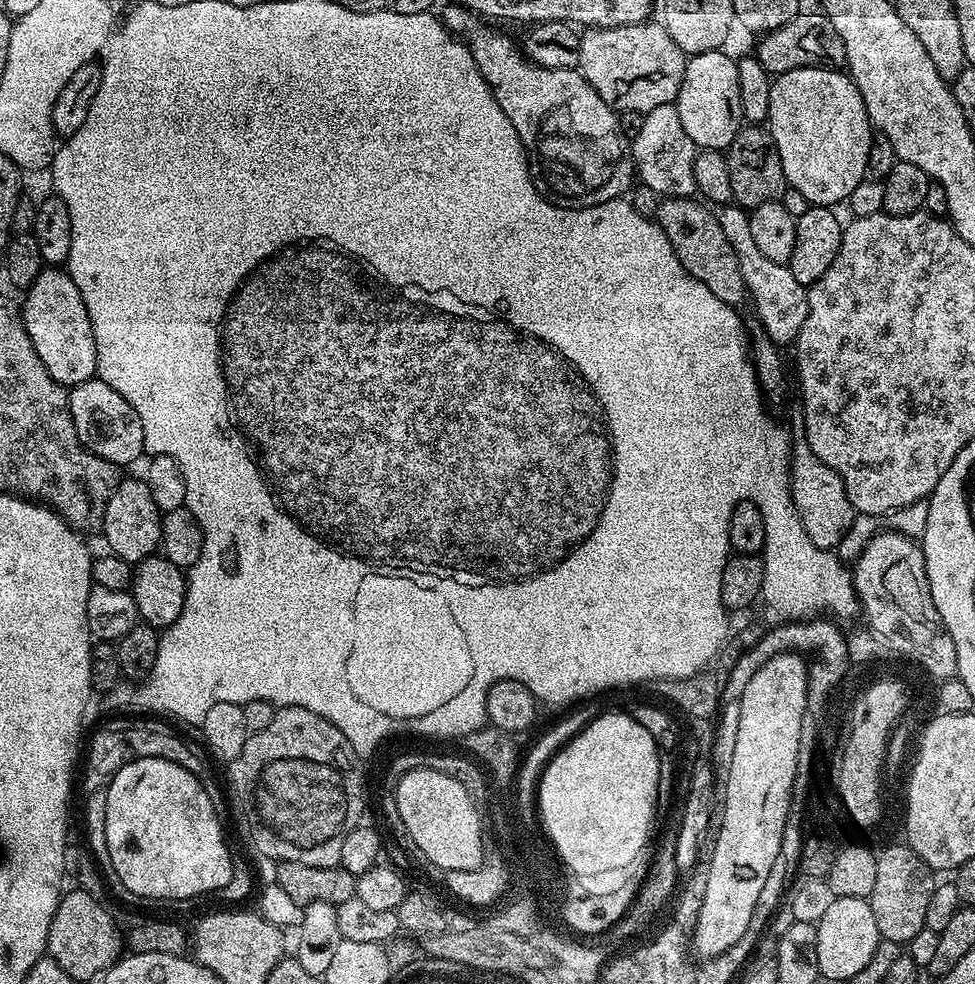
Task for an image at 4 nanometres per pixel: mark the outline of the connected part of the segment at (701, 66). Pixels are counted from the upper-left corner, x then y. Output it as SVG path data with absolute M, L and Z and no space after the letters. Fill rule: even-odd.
M727 51L698 52L687 57L684 66L682 86L678 90L674 101L678 110L678 118L682 118L682 126L686 134L696 143L697 149L715 148L727 150L734 138L739 134L744 120L744 111L740 105L740 91L738 90L738 63L727 56Z

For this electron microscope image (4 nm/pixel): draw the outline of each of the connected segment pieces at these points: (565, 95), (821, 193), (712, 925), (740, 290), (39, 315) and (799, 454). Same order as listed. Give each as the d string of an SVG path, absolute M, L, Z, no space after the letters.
M463 3L446 5L442 19L444 27L453 34L472 32L472 37L467 37L466 43L472 51L474 62L490 86L498 106L502 106L502 114L510 118L510 126L514 126L520 143L528 153L528 169L534 186L545 198L563 208L589 208L623 197L627 193L624 191L631 186L632 180L634 184L632 145L622 134L619 115L610 106L606 106L602 98L598 98L594 86L586 82L579 70L550 70L532 63L525 57L517 41L515 44L510 37L500 32L492 33L480 28L481 21Z
M795 68L789 72L779 73L773 79L772 89L770 90L770 110L766 121L766 128L772 133L772 138L776 143L778 154L781 156L782 170L785 172L787 183L802 198L806 198L812 206L836 206L836 203L847 201L848 196L854 190L854 186L861 184L869 175L869 160L871 158L871 148L874 141L874 129L870 118L866 114L866 102L858 90L858 86L853 82L847 71L834 68Z
M795 652L778 654L770 658L770 662L766 662L766 666L762 666L762 670L754 674L754 678L750 678L746 690L742 690L741 718L738 720L738 736L734 741L729 785L726 786L726 814L723 815L722 832L710 858L706 900L702 902L696 929L690 936L691 951L696 951L700 958L718 956L738 942L748 926L754 902L769 877L770 866L778 855L783 824L786 822L791 800L791 788L795 782L803 716L810 707L810 668L808 672L804 660L803 655Z
M670 196L661 199L654 219L666 238L670 238L670 246L674 246L674 254L678 254L684 269L698 278L706 290L718 294L718 298L727 304L740 306L743 300L745 303L748 287L742 278L736 252L730 242L726 242L726 234L722 234L719 215L707 203L696 198Z
M60 266L41 268L38 278L23 293L22 311L24 325L42 366L50 370L50 378L59 384L75 386L96 376L96 343L90 314L78 286L69 278L67 271Z
M796 418L790 424L790 435L792 437L792 488L794 505L798 508L798 515L806 533L815 546L824 549L835 549L842 542L842 538L852 528L852 522L858 513L852 507L850 498L846 494L844 480L814 450L810 450L810 442L806 439L806 426L803 419Z

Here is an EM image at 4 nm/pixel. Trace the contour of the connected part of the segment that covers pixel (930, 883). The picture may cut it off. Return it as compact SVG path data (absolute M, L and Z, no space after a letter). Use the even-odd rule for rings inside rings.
M907 843L892 844L876 857L878 874L874 878L874 890L870 903L874 910L874 922L878 922L881 940L889 940L901 946L908 946L914 937L924 929L926 909L930 894L934 894L938 880L933 869Z

